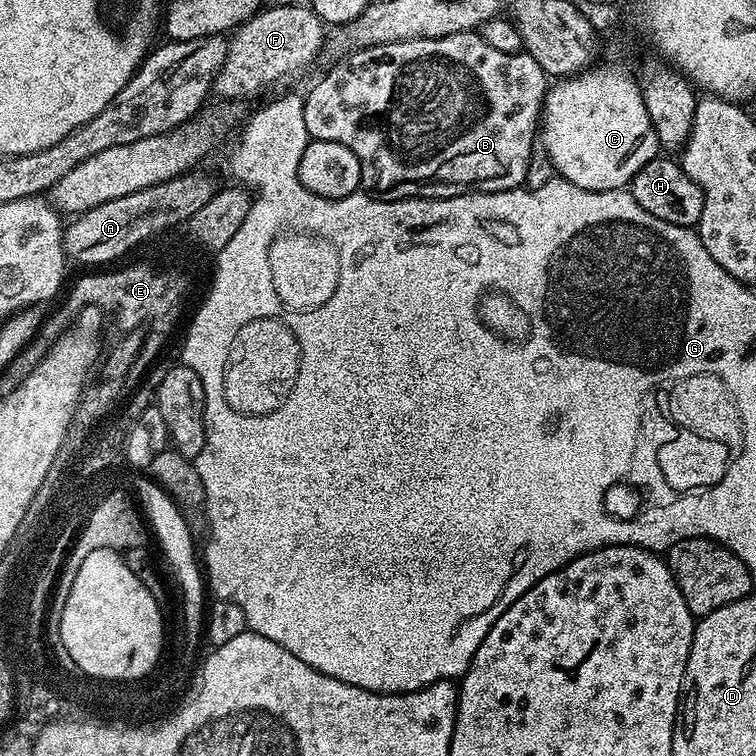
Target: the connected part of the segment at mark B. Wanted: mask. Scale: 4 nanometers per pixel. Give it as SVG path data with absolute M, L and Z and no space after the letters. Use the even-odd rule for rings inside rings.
M475 31L459 32L443 36L440 40L395 40L389 44L375 44L369 48L358 48L347 53L341 64L336 64L304 96L304 117L306 130L313 140L342 142L346 150L354 150L360 167L360 188L369 194L379 194L385 200L441 200L460 196L481 186L485 192L505 192L519 188L527 178L527 167L534 157L532 147L538 144L538 129L542 124L544 95L550 87L549 77L545 76L542 66L534 62L528 53L521 50L514 54L502 54L486 42Z

